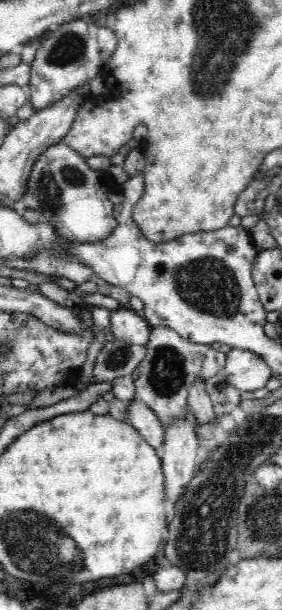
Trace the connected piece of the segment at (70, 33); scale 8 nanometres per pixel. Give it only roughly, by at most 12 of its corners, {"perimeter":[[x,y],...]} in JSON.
{"perimeter":[[53,28],[31,63],[34,112],[104,72],[114,30]]}

